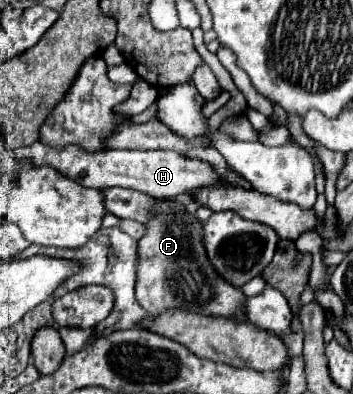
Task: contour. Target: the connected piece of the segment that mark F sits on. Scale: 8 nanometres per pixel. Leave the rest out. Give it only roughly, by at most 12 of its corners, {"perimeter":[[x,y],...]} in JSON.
{"perimeter":[[154,199],[138,241],[136,301],[244,317],[210,263],[202,221]]}

